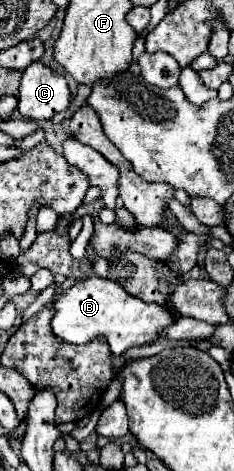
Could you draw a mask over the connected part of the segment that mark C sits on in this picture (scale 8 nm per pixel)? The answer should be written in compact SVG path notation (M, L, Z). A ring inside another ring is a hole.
M42 62L30 64L20 80L20 98L18 98L18 110L22 116L32 120L50 120L52 116L64 112L70 106L70 90L62 74L56 74L54 70L46 68Z

